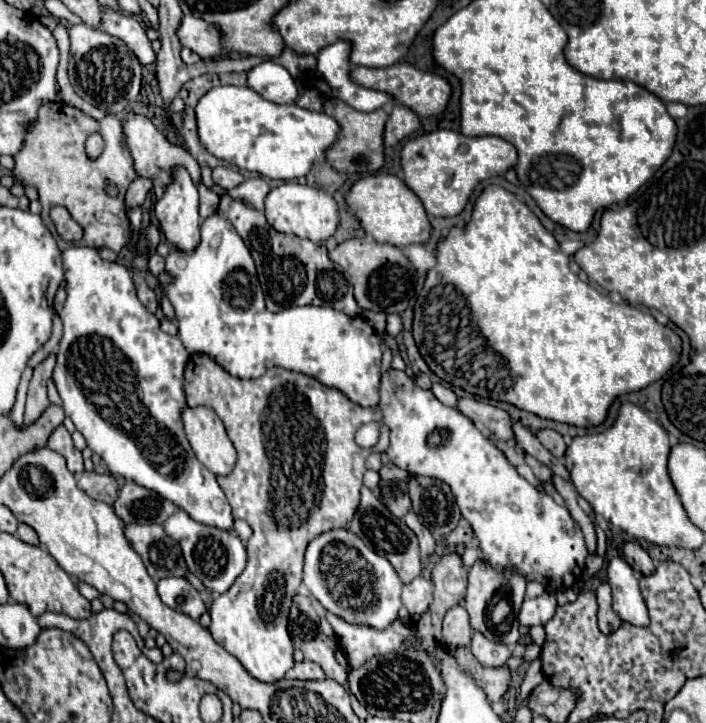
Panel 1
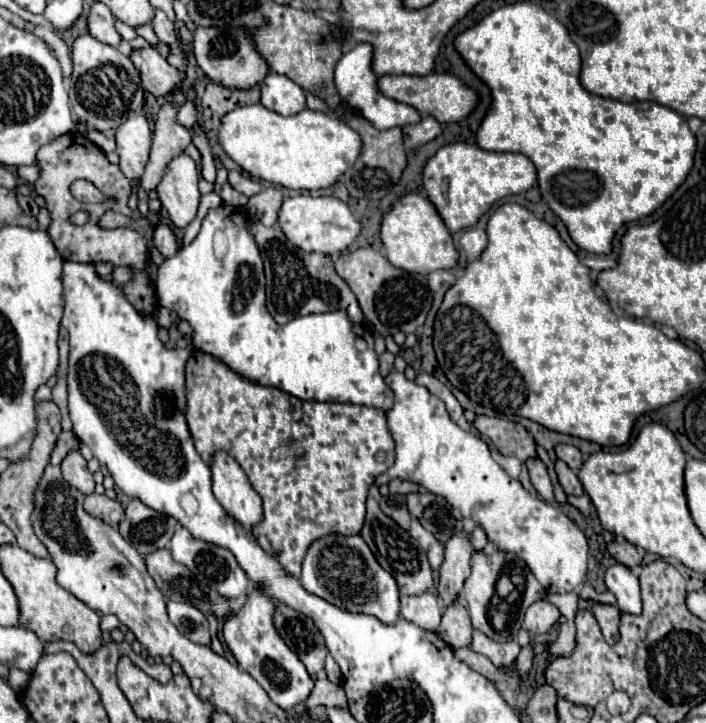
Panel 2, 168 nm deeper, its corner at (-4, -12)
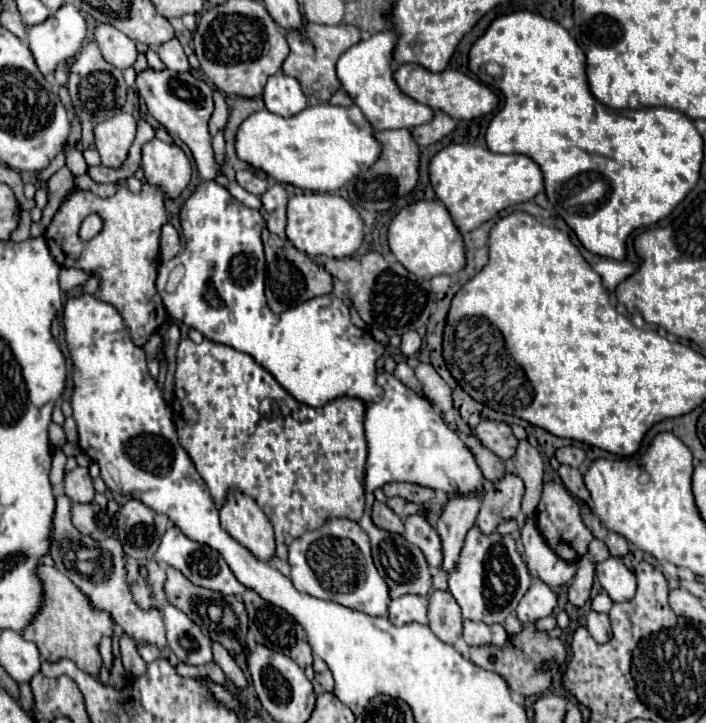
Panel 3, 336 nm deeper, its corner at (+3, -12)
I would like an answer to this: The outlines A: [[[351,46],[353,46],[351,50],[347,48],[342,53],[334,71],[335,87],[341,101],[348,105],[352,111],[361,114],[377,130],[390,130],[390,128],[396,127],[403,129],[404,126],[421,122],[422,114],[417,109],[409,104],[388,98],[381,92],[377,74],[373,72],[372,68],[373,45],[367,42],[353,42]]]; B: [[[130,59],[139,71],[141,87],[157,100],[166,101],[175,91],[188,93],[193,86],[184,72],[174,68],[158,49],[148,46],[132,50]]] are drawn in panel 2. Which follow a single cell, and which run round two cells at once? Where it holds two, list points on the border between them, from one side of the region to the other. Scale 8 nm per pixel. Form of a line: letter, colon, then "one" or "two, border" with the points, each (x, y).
A: one
B: one

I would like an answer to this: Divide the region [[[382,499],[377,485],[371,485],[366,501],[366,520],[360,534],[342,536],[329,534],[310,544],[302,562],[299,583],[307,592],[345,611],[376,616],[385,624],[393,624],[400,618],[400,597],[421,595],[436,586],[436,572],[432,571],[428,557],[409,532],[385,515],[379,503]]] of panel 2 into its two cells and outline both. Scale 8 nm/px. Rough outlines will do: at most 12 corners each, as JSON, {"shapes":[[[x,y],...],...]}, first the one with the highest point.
{"shapes":[[[371,485],[360,536],[400,595],[436,586],[409,532],[385,515]],[[360,534],[310,544],[299,583],[345,611],[400,618],[397,582]]]}

